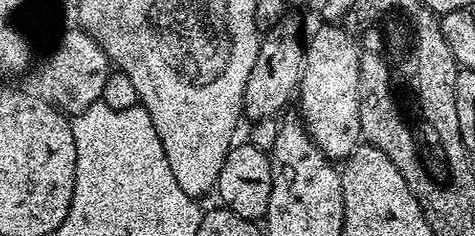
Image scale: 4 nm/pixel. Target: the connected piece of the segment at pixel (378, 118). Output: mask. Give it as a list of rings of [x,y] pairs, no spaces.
[[[362,52],[359,63],[359,127],[364,144],[379,147],[395,167],[399,167],[399,175],[407,179],[407,187],[415,195],[417,201],[437,201],[441,197],[441,183],[429,178],[427,170],[421,166],[421,157],[415,153],[414,149],[407,145],[413,139],[413,133],[409,130],[407,122],[401,118],[401,113],[397,110],[397,101],[393,98],[395,89],[394,78],[385,81],[385,65],[382,61],[377,61],[377,57]]]

